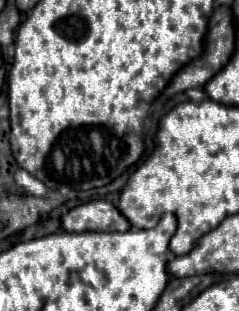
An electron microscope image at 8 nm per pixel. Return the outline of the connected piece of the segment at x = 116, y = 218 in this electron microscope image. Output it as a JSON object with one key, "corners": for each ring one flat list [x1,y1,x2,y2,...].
{"corners":[[89,201,71,209,63,219,67,231,129,231,131,223,109,201]]}

